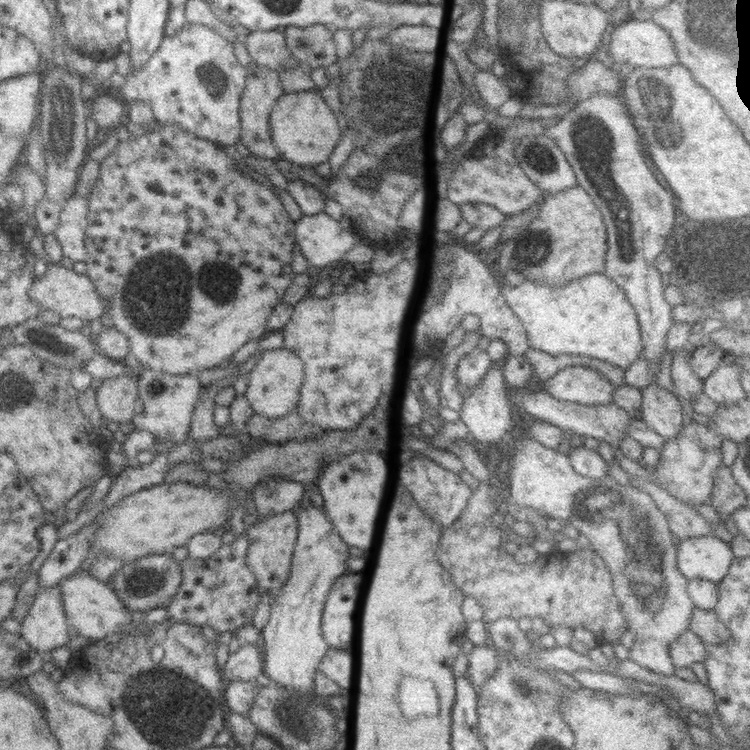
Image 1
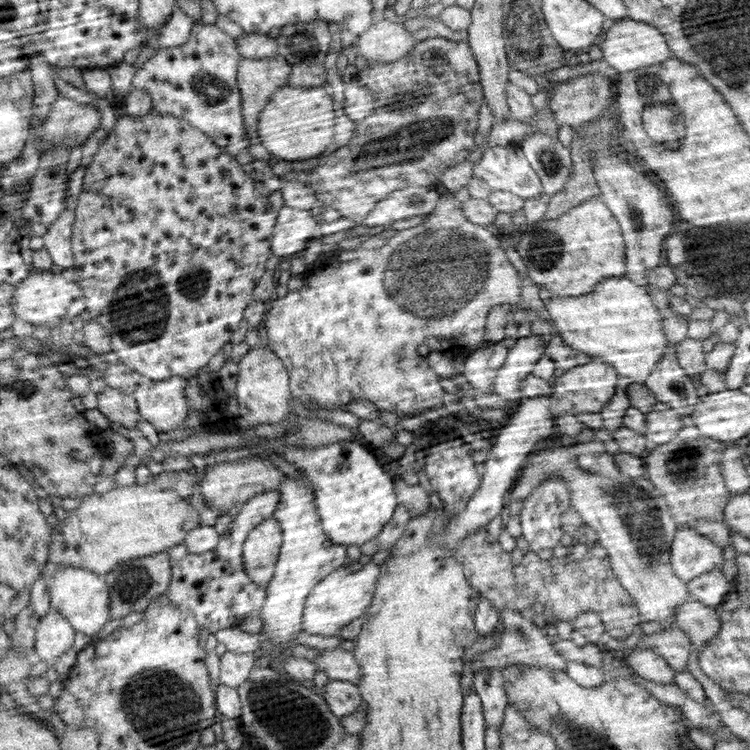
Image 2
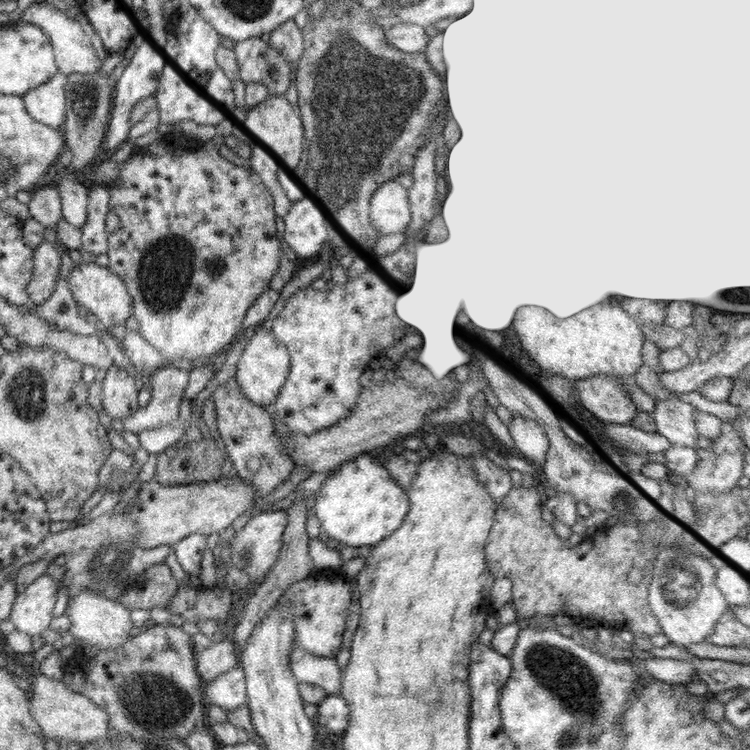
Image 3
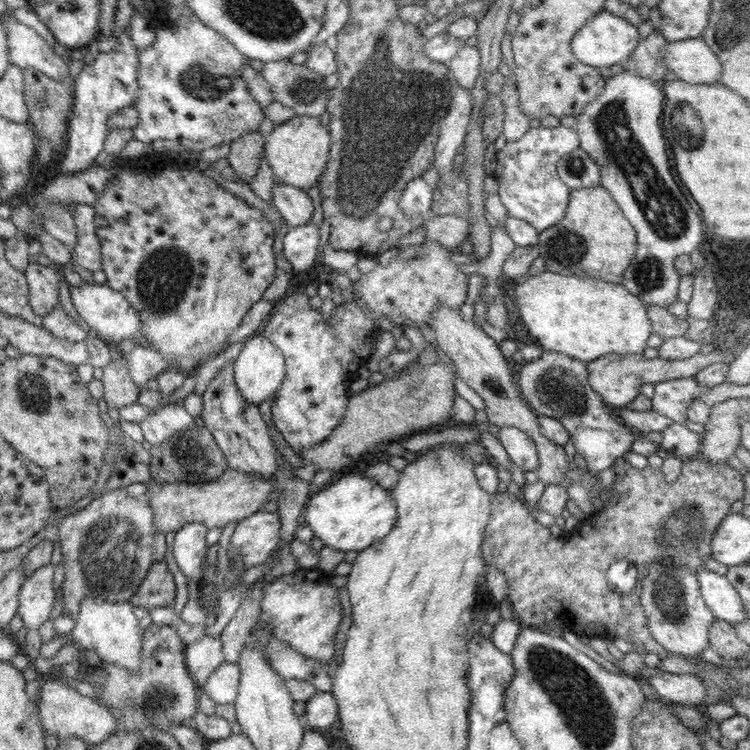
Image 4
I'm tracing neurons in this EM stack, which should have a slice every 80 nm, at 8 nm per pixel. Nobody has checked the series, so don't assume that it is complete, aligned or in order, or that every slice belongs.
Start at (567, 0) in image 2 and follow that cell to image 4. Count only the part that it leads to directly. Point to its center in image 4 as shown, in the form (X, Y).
(605, 39)

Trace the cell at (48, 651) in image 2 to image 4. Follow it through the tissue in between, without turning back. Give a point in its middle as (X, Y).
(37, 598)

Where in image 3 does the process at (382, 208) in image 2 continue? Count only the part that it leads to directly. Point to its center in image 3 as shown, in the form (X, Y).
(390, 210)

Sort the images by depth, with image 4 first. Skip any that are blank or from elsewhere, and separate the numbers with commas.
4, 3, 1, 2

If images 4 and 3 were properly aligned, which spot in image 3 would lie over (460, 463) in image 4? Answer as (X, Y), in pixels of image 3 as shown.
(474, 458)

